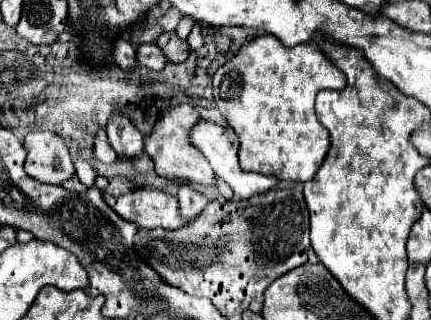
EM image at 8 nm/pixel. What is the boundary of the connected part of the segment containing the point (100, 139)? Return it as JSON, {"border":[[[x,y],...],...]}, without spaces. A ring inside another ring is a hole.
{"border":[[[100,128],[100,132],[96,132],[96,140],[94,140],[94,156],[100,160],[100,162],[116,162],[118,156],[114,152],[114,148],[108,144],[106,140],[106,130]]]}

